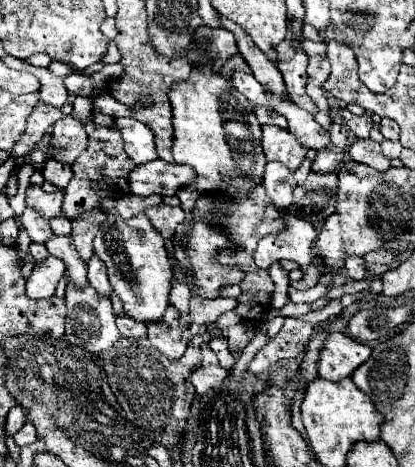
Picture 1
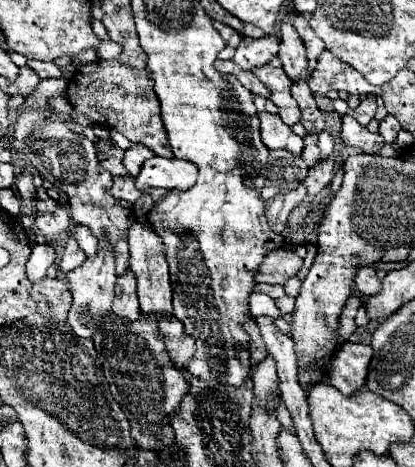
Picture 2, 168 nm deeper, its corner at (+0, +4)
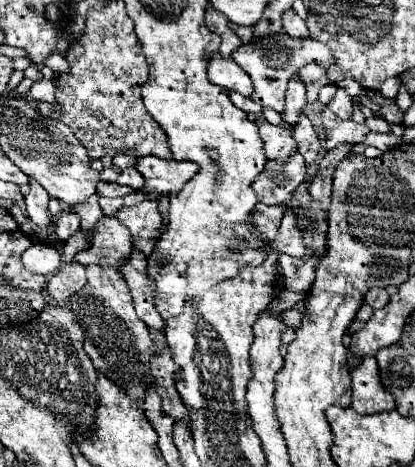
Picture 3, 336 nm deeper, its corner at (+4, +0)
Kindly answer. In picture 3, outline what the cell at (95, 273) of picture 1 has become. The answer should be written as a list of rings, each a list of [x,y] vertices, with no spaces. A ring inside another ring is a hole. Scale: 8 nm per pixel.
[[[65,211],[59,215],[57,223],[55,223],[55,233],[59,239],[67,241],[73,233],[79,231],[79,217],[73,211]]]

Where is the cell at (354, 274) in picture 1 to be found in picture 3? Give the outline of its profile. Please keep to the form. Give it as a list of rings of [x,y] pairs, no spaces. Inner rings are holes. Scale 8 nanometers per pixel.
[[[375,287],[375,289],[369,289],[369,293],[365,293],[365,303],[371,305],[373,309],[381,309],[385,307],[389,301],[389,293],[381,287]]]

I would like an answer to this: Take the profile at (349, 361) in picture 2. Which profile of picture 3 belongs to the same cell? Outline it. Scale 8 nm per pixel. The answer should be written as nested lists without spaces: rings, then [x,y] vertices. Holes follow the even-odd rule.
[[[365,357],[353,369],[351,375],[351,407],[357,413],[377,413],[395,409],[393,397],[381,387],[375,357]]]

